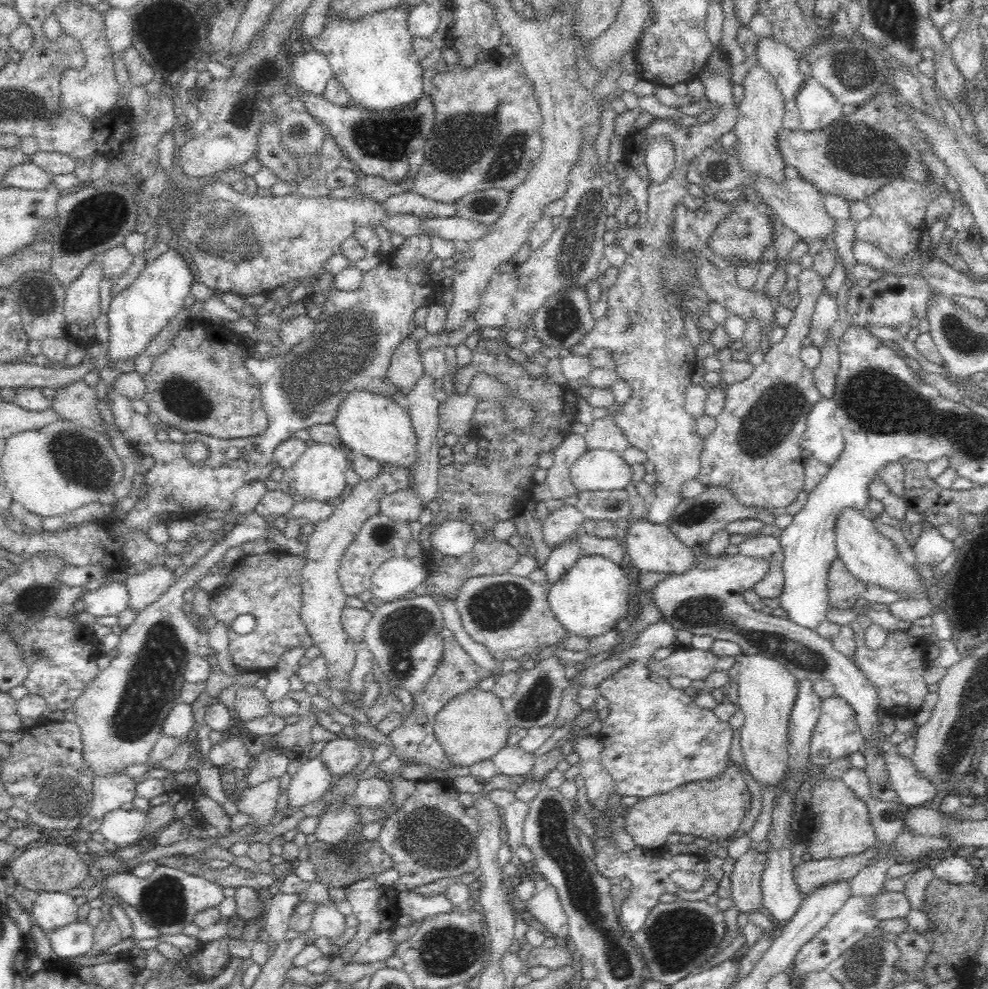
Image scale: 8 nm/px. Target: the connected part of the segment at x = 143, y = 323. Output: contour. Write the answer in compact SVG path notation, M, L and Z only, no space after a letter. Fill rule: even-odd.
M173 247L158 258L147 262L132 284L116 294L109 305L107 312L110 327L110 342L107 343L109 358L126 360L144 353L154 336L182 310L186 298L192 294L194 283L190 267Z

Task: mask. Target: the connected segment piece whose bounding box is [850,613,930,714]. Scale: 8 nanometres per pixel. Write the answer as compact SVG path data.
M859 614L850 623L855 634L854 656L852 660L857 668L868 678L868 681L876 688L880 708L888 713L896 712L906 714L909 708L922 707L922 702L928 693L928 686L925 684L923 674L928 669L927 647L930 643L928 638L914 638L906 631L896 631L887 634L887 641L881 648L868 649L864 643L864 633L873 624L866 614Z

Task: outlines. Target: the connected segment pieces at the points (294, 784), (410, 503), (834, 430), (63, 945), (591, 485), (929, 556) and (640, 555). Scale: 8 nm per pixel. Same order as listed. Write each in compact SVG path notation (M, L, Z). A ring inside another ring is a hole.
M321 756L303 762L287 788L289 806L307 806L316 802L332 786L332 777Z
M412 485L407 489L385 496L380 501L379 512L397 524L410 526L416 522L420 516L421 508L418 495L414 493Z
M821 398L810 411L801 445L804 453L832 465L842 454L844 439L836 423L837 404L832 398Z
M77 920L54 930L49 936L50 946L61 964L68 958L84 956L94 944L94 933L88 921Z
M588 449L569 468L570 482L576 493L625 490L632 469L616 452Z
M936 527L924 528L913 548L915 563L936 567L948 559L954 548L953 542L942 537Z
M646 515L629 520L626 535L621 541L629 565L637 568L641 573L665 572L683 574L696 564L691 549L685 546L667 526L657 524Z

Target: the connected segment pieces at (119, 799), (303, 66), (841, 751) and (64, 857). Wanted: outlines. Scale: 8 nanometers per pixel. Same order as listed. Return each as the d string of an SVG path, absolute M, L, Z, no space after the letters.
M127 775L95 778L89 815L94 821L102 823L110 812L129 807L132 800L139 798L136 793L138 783Z
M302 52L293 59L292 85L306 96L322 98L333 73L327 59L320 52Z
M834 696L822 701L818 722L810 743L810 760L815 767L822 769L829 764L844 757L850 757L854 752L862 750L864 739L862 738L858 723L856 723L854 711L846 700Z
M58 841L44 842L38 847L26 849L10 863L10 870L18 885L41 892L65 892L78 888L90 877L90 866L72 847Z

